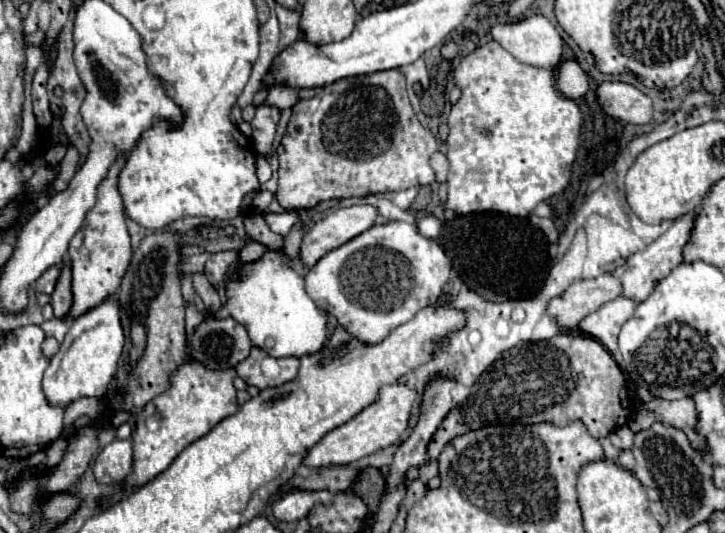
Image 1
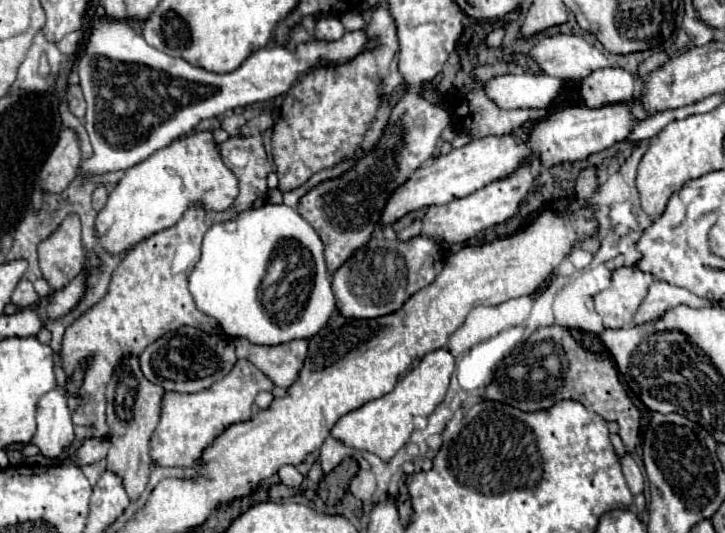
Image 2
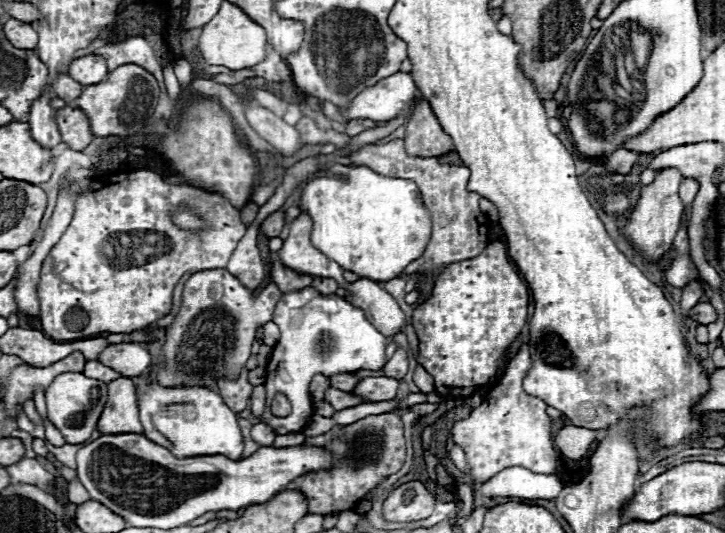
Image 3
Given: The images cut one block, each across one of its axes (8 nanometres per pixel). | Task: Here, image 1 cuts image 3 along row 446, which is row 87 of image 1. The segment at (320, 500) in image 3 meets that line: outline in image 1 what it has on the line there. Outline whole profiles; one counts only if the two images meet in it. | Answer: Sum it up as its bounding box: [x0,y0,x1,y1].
[276,70,438,210]

